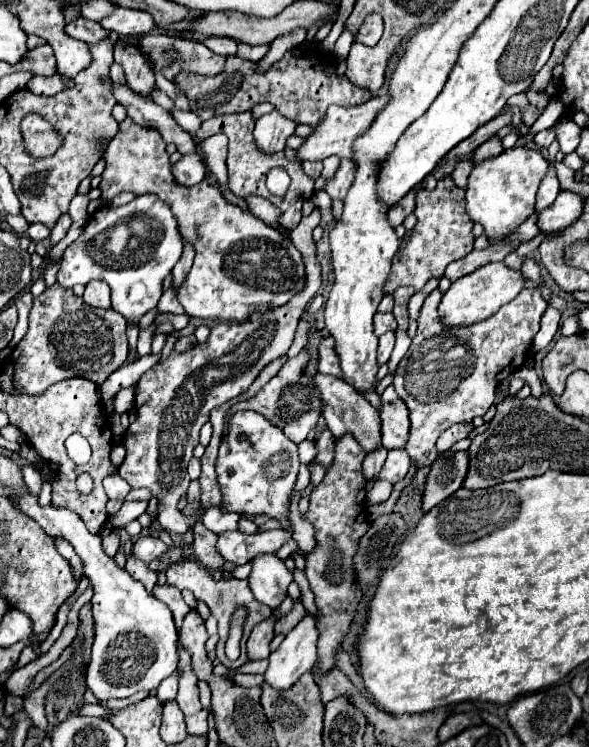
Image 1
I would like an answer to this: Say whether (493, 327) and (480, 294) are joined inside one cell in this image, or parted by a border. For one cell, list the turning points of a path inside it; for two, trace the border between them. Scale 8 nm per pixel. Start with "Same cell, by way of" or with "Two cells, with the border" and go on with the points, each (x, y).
Two cells, with the border (451, 328), (470, 327), (471, 325), (481, 323), (485, 319), (489, 319), (503, 305), (510, 303), (522, 291)

